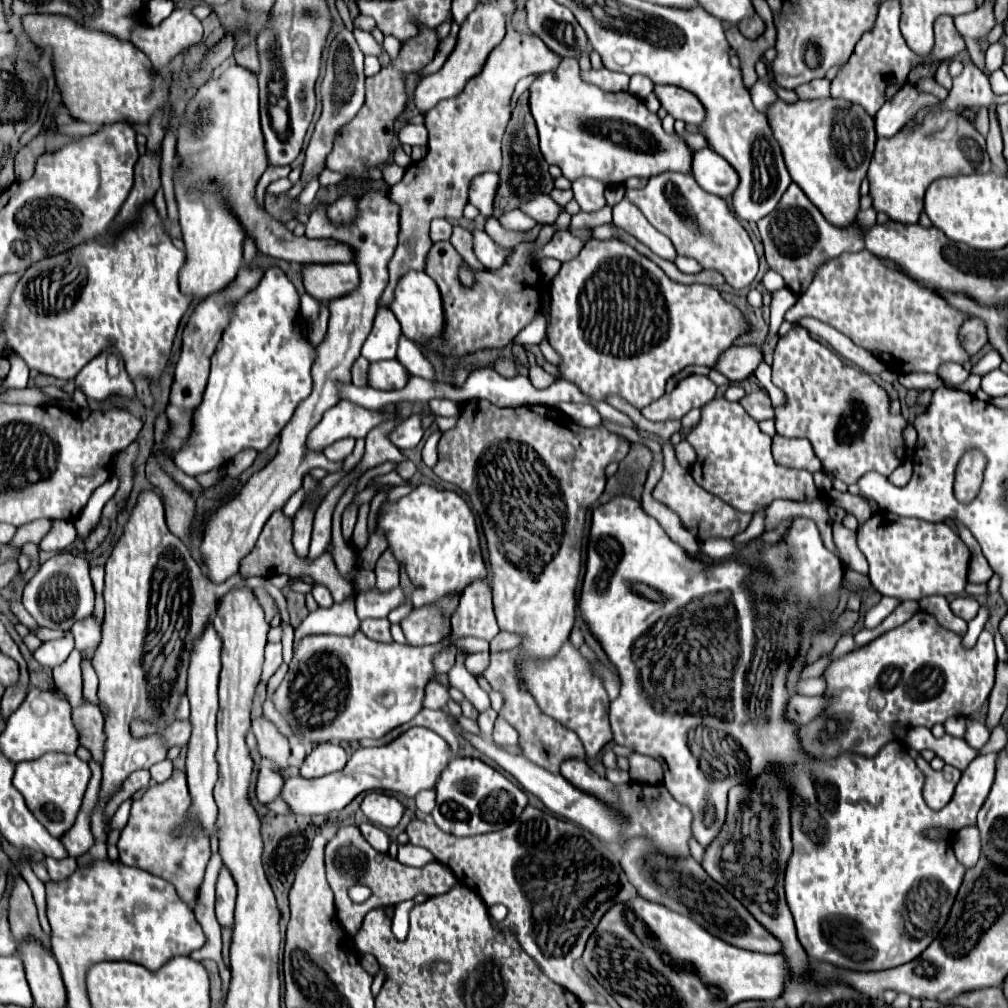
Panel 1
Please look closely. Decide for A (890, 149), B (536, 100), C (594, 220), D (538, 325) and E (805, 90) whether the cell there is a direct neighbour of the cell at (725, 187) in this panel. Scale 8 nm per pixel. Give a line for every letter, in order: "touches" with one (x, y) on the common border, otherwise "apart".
A: apart
B: touches (690, 162)
C: apart
D: apart
E: apart

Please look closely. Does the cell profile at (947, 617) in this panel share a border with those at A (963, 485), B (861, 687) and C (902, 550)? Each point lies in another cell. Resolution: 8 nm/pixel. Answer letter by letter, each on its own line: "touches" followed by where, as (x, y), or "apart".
A: apart
B: touches (940, 623)
C: touches (931, 594)

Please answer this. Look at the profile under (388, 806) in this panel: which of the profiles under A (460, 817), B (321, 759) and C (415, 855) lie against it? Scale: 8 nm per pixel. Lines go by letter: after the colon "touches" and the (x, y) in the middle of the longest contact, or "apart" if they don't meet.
A: apart
B: apart
C: apart

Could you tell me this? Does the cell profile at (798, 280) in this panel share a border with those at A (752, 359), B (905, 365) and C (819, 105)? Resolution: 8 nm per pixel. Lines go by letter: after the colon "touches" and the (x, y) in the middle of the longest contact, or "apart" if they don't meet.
A: apart
B: touches (830, 260)
C: touches (819, 209)

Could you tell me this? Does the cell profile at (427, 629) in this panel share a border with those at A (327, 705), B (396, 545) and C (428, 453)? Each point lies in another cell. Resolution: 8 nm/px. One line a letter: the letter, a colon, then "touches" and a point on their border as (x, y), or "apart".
A: touches (426, 644)
B: touches (436, 602)
C: apart

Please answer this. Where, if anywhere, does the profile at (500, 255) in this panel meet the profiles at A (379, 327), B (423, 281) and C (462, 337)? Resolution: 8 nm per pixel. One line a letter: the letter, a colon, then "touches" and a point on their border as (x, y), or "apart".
A: apart
B: apart
C: touches (503, 263)

